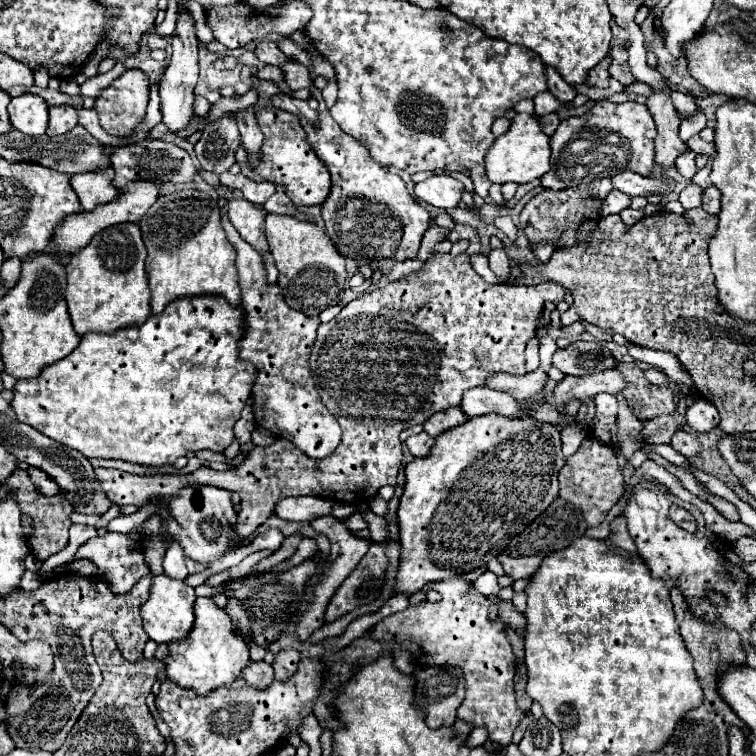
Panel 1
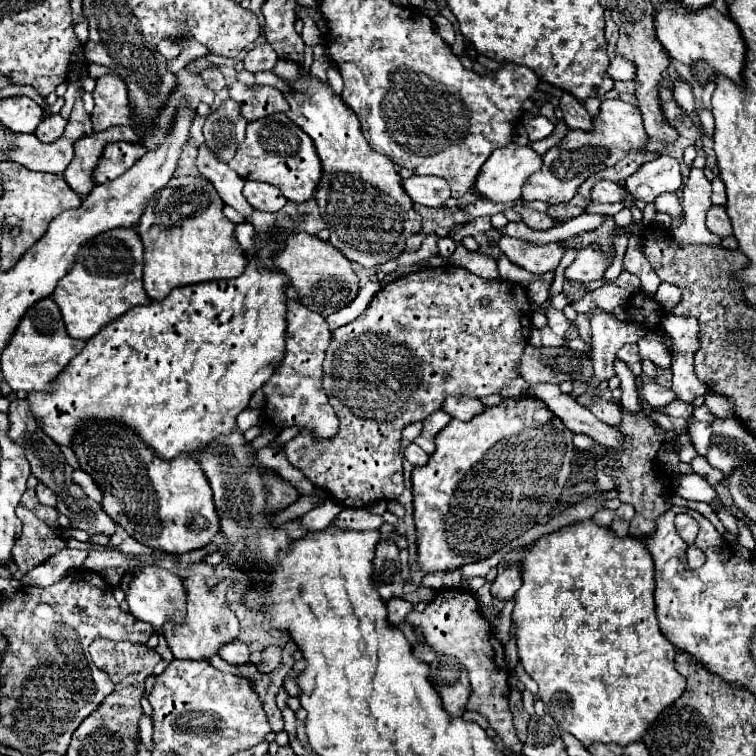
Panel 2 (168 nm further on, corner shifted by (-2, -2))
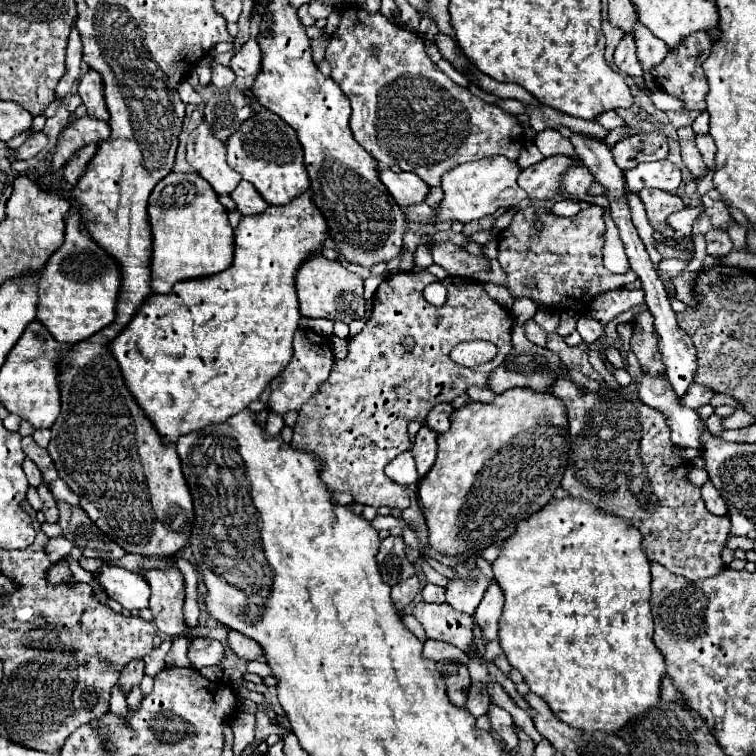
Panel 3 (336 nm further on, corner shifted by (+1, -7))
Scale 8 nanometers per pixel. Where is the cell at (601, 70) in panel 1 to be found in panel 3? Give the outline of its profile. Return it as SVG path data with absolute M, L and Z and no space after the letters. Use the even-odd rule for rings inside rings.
M623 35L623 39L619 41L615 49L615 65L623 69L625 73L629 73L631 77L643 77L643 69L637 59L637 47L635 47L633 35Z

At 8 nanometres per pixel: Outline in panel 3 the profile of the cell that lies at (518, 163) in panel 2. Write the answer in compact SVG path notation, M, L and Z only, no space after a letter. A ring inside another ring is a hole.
M489 157L481 159L475 163L463 163L441 179L441 189L443 189L443 199L441 203L433 209L435 217L433 223L445 223L445 221L459 221L459 223L469 223L473 219L487 217L495 213L499 207L515 207L519 205L521 199L527 197L523 189L517 185L517 175L521 167L515 161L509 161L507 157Z

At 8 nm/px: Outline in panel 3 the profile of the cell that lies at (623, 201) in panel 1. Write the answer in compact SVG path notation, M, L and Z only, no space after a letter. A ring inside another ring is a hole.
M571 167L563 173L561 179L561 187L581 201L587 199L587 189L591 183L593 183L593 175L591 171L587 171L587 167Z

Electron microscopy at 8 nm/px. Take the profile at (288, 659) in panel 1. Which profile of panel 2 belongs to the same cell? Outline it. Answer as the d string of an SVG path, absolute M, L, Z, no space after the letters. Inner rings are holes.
M268 646L262 652L262 662L256 666L260 672L272 672L282 662L282 650L278 646Z

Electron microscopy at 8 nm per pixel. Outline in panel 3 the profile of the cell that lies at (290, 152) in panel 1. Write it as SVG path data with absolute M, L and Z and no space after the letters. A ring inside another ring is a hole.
M253 113L241 127L227 139L227 165L241 173L269 205L287 205L291 199L307 191L309 177L303 165L303 147L295 131L275 113Z

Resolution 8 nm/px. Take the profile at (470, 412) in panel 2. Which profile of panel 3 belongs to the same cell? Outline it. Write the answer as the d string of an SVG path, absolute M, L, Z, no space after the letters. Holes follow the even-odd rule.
M439 403L439 405L435 405L435 407L429 411L425 425L431 427L435 433L445 433L445 431L449 429L449 425L451 425L451 421L449 421L451 411L453 411L453 407L451 407L449 403Z

